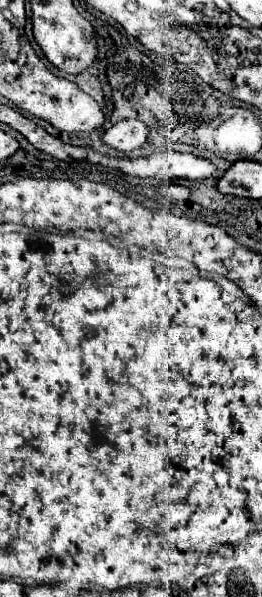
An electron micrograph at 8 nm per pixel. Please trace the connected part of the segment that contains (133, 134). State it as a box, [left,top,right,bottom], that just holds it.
[103,118,149,152]

